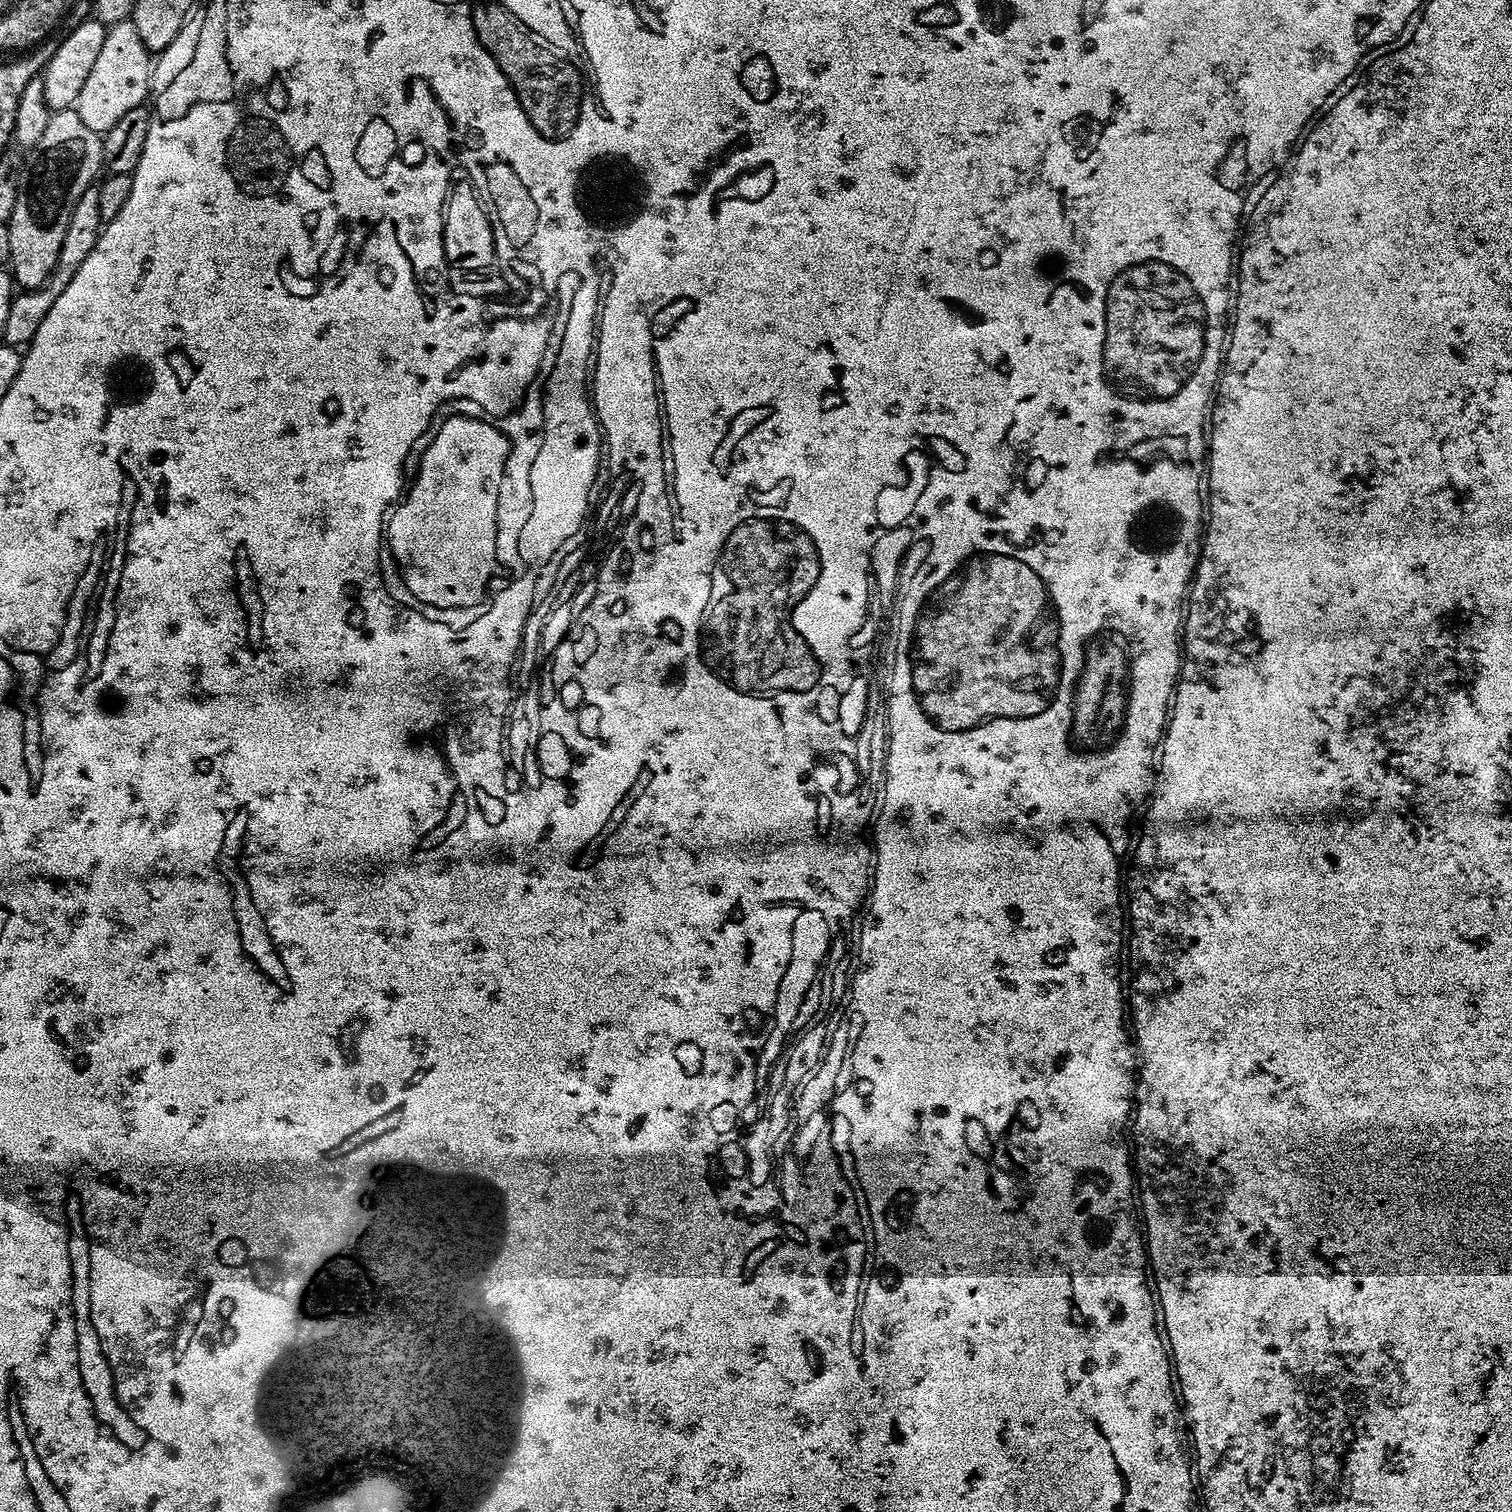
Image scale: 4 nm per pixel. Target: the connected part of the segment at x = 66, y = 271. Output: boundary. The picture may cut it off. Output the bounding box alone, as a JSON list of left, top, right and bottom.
[2,186,102,346]

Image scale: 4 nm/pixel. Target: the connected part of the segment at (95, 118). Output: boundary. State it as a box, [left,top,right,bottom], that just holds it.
[74,19,153,134]

